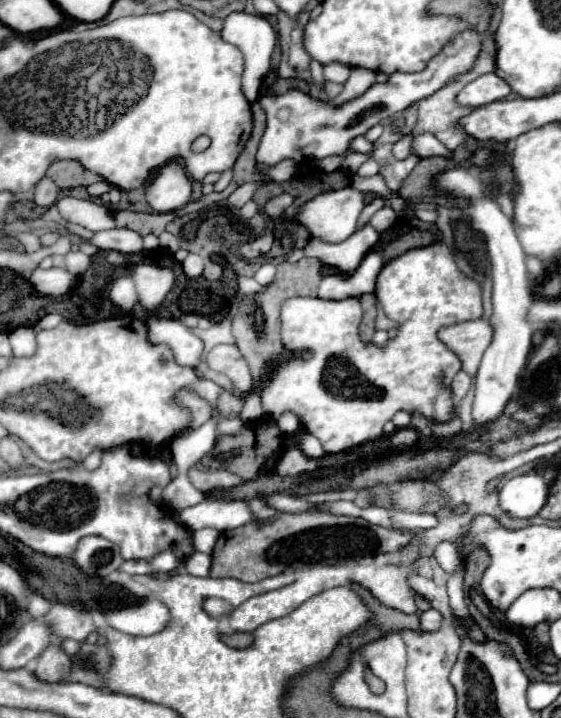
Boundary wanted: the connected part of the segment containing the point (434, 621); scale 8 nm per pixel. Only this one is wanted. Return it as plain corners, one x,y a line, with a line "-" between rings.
429,609
429,611
419,613
419,619
421,619
423,631
435,631
441,627
441,613
437,609

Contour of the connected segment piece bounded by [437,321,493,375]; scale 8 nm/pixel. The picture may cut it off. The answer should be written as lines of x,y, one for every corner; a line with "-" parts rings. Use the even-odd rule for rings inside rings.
463,321
437,331
437,337
459,357
461,369
469,375
475,375
479,369
491,335
493,327
489,327
489,321

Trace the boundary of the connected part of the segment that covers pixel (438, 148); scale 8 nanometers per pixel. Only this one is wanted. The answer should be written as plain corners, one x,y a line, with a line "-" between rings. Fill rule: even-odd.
423,133
423,135
411,135
411,155
417,155
421,159
453,159
453,151
447,149
435,135

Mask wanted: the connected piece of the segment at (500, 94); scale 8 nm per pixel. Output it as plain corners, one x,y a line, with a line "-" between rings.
485,73
475,81
467,83
455,99
463,107
479,107
491,101
505,99
509,93
509,85
501,77
497,77
495,73

